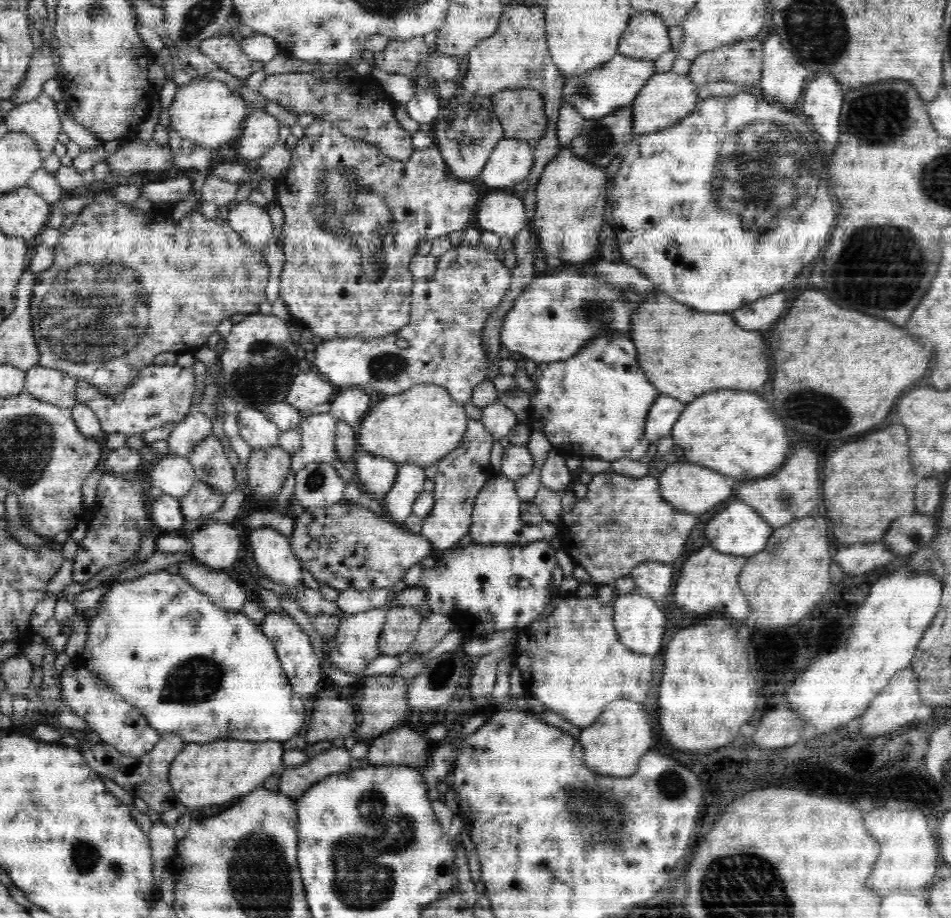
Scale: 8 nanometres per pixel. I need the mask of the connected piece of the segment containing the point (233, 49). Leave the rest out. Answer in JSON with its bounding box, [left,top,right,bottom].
[198,34,265,79]

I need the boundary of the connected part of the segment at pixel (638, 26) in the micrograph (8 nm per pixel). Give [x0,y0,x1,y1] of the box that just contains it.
[618,12,671,61]

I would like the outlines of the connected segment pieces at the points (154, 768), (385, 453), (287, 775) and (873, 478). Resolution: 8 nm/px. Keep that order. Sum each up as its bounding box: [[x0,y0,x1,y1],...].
[[82,734,185,815],[357,384,468,469],[279,746,350,801],[824,426,916,544]]

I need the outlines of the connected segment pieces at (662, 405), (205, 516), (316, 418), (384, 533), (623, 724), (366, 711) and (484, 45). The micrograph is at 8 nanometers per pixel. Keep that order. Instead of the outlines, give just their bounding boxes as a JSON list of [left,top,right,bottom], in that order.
[[645,394,686,444],[180,481,226,528],[291,413,355,483],[290,500,435,590],[580,698,652,778],[356,673,409,738],[461,2,564,132]]

